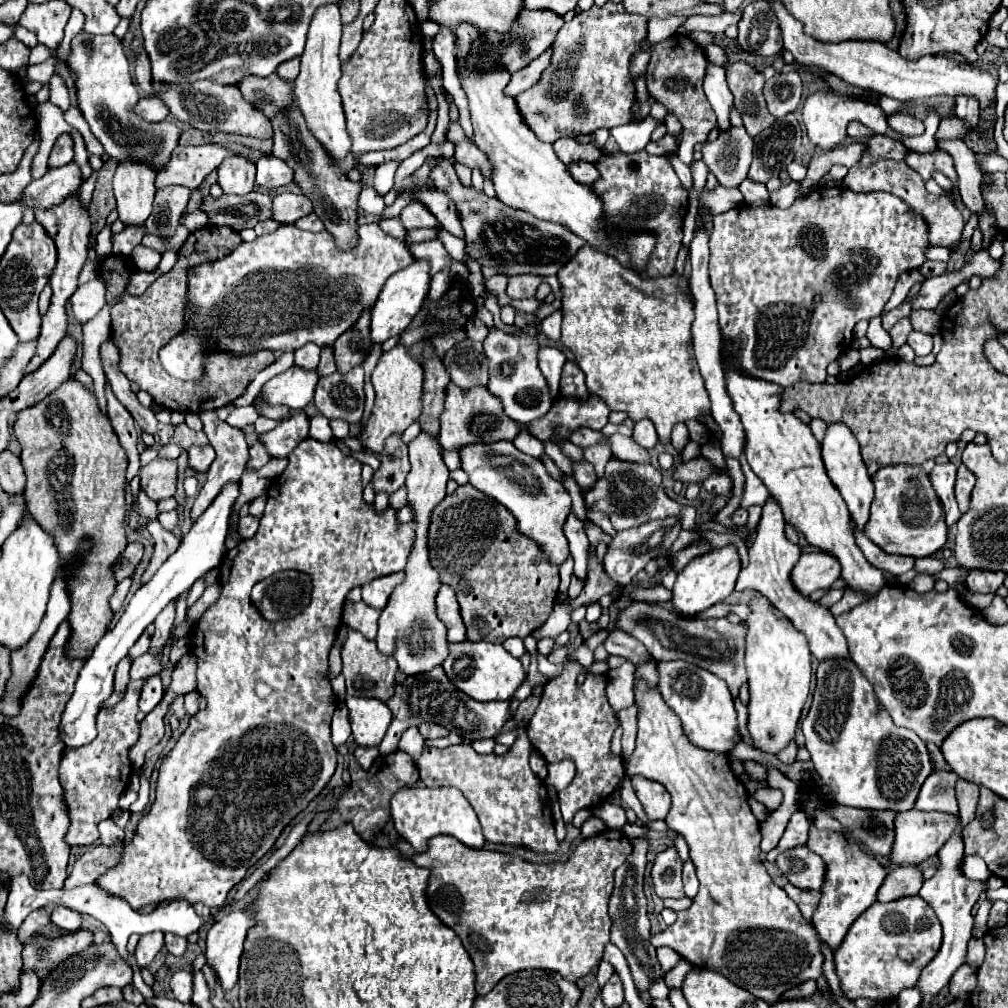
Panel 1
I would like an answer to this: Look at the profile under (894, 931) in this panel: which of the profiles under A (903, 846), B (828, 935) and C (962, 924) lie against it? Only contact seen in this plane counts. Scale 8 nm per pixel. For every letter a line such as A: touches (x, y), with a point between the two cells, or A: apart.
A: apart
B: touches (852, 923)
C: touches (941, 935)

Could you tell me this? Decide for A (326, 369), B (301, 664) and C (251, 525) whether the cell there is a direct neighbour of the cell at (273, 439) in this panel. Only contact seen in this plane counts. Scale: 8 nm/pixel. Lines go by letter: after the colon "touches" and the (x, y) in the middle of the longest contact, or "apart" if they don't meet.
A: apart
B: touches (296, 445)
C: apart

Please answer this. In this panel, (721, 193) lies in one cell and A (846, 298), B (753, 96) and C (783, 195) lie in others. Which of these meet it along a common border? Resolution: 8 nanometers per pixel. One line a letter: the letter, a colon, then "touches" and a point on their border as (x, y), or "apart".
A: touches (729, 209)
B: apart
C: apart

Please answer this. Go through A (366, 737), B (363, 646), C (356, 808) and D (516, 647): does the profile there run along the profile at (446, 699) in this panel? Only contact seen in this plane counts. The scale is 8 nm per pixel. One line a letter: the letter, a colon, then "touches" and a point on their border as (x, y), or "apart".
A: touches (389, 725)
B: touches (393, 692)
C: touches (389, 753)
D: apart

